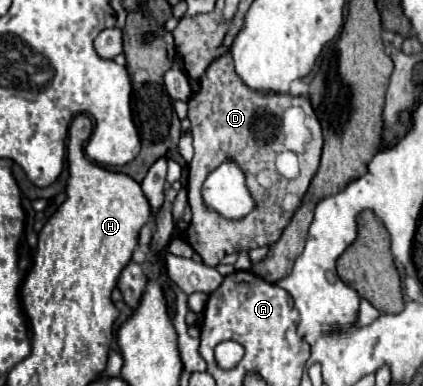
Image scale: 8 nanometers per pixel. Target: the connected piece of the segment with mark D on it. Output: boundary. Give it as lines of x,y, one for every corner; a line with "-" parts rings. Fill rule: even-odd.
225,53
207,67
205,75
201,77
201,91
189,99
189,121
191,121
195,157
189,165
189,181
187,181
189,207
193,211
193,219
185,235
187,243
201,255
203,263
211,267
215,267
225,255
233,251
239,249
251,251
255,247
273,245
281,237
283,229
291,219
291,215
281,207
281,199
287,193
303,197
309,187
309,181
319,169
323,131
311,107
311,101
307,97
295,97
291,93
265,93
245,87
245,83
241,83
241,77
233,71
231,53
-
293,105
299,105
307,113
307,127
311,129
311,141
307,141
305,153
299,155
301,173
295,179
283,179
275,169
275,159
285,149
279,137
279,127
283,113
-
227,157
233,157
241,165
243,173
247,175
249,189
253,191
257,201
255,213
249,213
249,217
241,217
235,221
221,219
221,215
217,215
217,211
209,211
209,207
205,207
205,201
201,199
201,189
203,181
207,179
207,169
215,169

